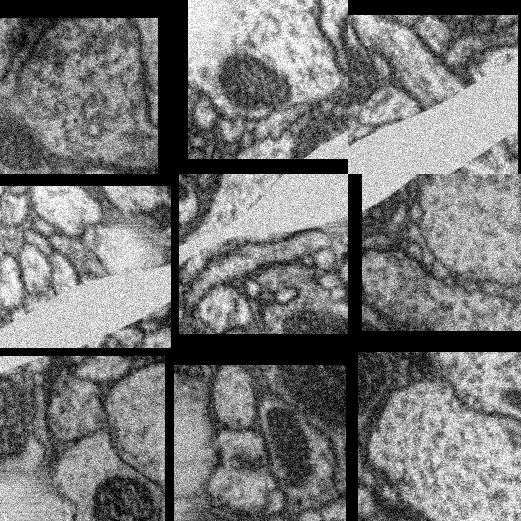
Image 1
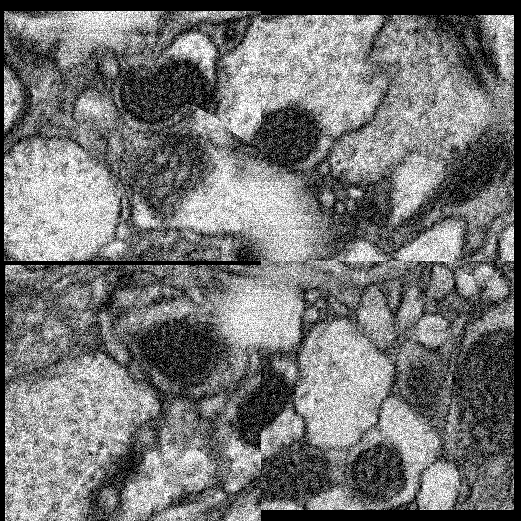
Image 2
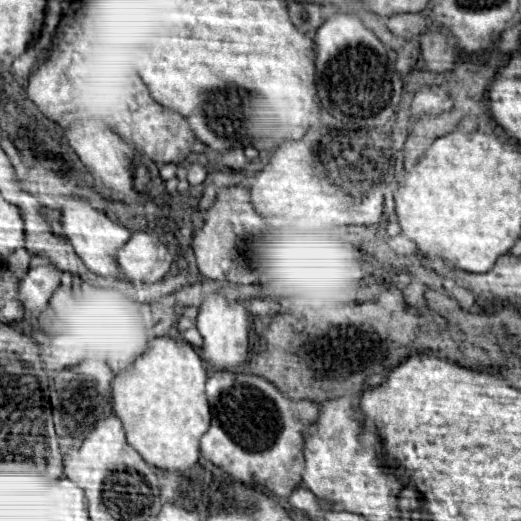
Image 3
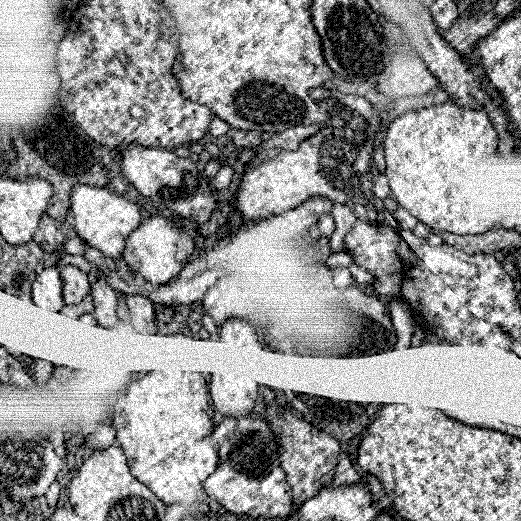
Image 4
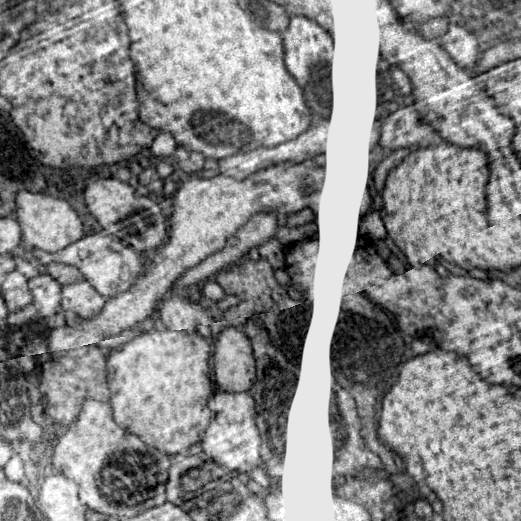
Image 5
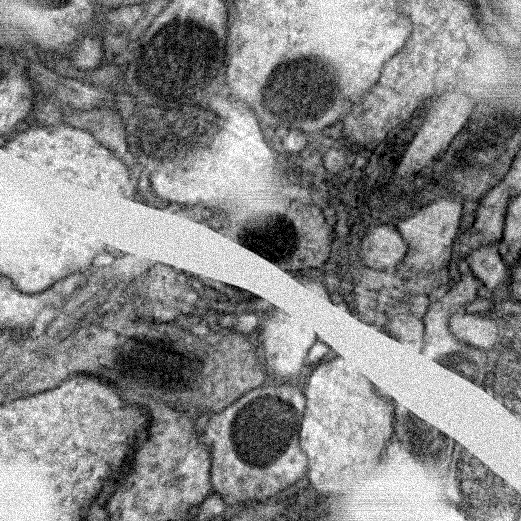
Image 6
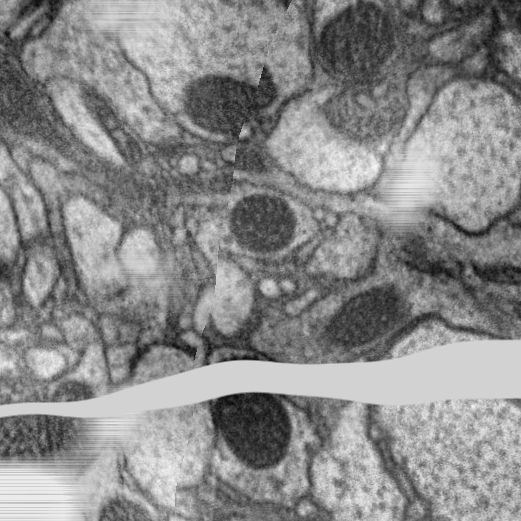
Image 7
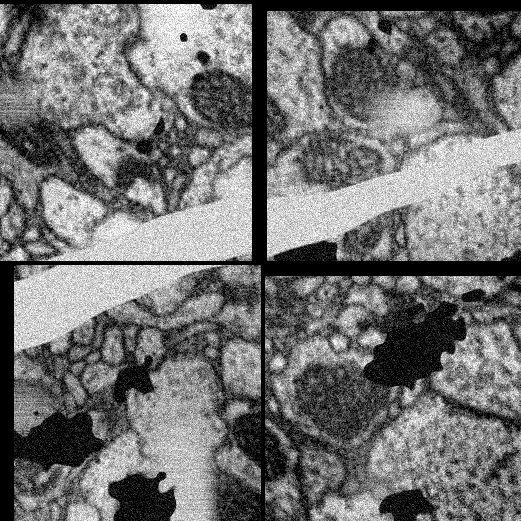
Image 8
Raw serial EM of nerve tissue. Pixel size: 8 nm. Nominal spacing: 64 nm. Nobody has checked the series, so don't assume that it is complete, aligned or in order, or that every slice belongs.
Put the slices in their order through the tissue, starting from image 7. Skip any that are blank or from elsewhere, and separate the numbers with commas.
7, 6, 3, 2, 8, 4, 1, 5

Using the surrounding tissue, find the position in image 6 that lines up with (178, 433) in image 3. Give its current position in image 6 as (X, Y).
(329, 454)

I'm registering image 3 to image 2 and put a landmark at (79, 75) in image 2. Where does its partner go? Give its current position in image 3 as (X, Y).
(434, 72)

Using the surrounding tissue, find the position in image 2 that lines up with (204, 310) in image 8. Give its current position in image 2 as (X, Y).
(320, 267)

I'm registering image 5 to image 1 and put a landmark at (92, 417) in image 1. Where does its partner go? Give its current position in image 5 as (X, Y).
(94, 390)

